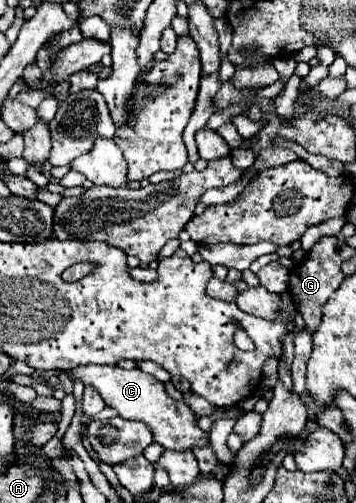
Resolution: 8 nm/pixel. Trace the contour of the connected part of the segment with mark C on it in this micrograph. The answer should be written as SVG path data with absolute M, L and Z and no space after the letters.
M82 365L82 367L68 369L64 373L72 381L74 379L82 381L84 387L92 385L100 393L104 403L116 409L120 417L146 423L152 429L154 441L160 443L164 449L184 451L184 449L192 449L194 445L204 445L208 439L208 433L198 429L196 415L190 411L190 407L184 401L170 399L164 389L164 383L140 369L126 371L118 365Z

